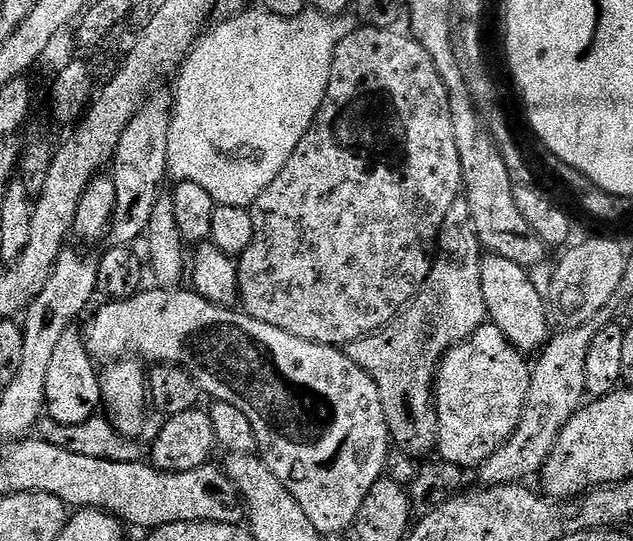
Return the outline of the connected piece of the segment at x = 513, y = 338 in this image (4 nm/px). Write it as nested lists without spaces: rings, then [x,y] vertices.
[[[491,254],[485,255],[480,262],[480,286],[482,288],[482,298],[484,299],[484,311],[487,319],[502,330],[506,339],[521,353],[535,353],[549,339],[550,336],[550,316],[544,313],[545,297],[540,297],[540,292],[528,281],[529,273],[523,268],[519,268],[514,262],[510,262],[501,256]]]

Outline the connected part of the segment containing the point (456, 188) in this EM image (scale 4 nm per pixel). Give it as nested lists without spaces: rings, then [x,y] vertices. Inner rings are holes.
[[[356,26],[349,36],[344,36],[335,41],[332,50],[332,65],[330,66],[330,74],[328,75],[328,89],[324,95],[324,101],[321,102],[319,110],[316,111],[316,119],[313,120],[308,131],[304,133],[304,137],[298,142],[298,146],[290,154],[290,158],[282,166],[280,173],[274,178],[274,182],[270,182],[270,186],[266,186],[266,190],[262,190],[262,194],[258,194],[258,198],[250,206],[252,214],[252,241],[248,249],[238,257],[236,264],[236,290],[238,293],[238,304],[245,316],[254,318],[258,322],[266,322],[270,326],[274,326],[278,330],[286,330],[286,334],[294,334],[294,338],[302,338],[306,342],[314,342],[315,344],[331,344],[333,346],[347,346],[355,344],[357,340],[361,340],[363,336],[369,336],[371,332],[377,332],[384,324],[389,324],[399,312],[404,309],[404,305],[411,302],[416,291],[422,287],[425,278],[428,276],[430,267],[430,249],[433,247],[436,235],[440,232],[442,222],[446,218],[446,214],[452,209],[453,204],[457,203],[458,193],[462,188],[462,173],[460,170],[460,155],[458,154],[458,146],[454,138],[454,130],[452,129],[452,114],[448,110],[448,91],[444,87],[444,81],[440,79],[436,68],[433,66],[432,59],[428,51],[414,38],[407,35],[399,36],[398,31],[389,30],[387,28],[371,28],[365,26]]]

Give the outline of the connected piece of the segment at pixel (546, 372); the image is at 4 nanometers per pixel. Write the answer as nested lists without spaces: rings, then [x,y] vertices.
[[[592,322],[578,325],[568,331],[560,330],[539,349],[538,355],[535,357],[537,360],[533,359],[530,364],[528,393],[526,394],[526,402],[520,415],[520,421],[508,440],[504,441],[503,446],[486,463],[480,465],[478,475],[480,475],[481,481],[479,483],[481,485],[520,484],[527,481],[524,480],[527,476],[532,476],[535,472],[537,475],[543,469],[545,461],[552,453],[552,447],[556,444],[558,434],[564,428],[568,419],[585,403],[586,354],[590,350],[590,342],[594,342],[596,330],[597,325]]]

